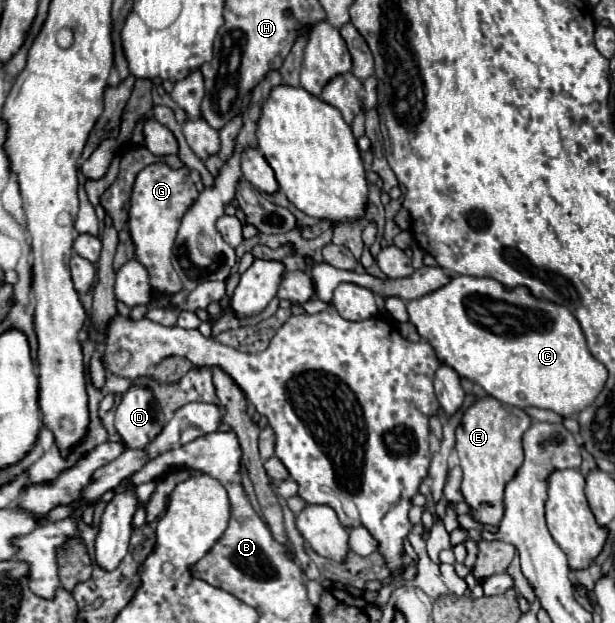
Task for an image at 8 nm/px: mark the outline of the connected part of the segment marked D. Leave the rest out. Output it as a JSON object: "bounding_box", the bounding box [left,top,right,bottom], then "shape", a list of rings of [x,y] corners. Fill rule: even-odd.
{"bounding_box":[115,386,165,448],"shape":[[[129,386],[121,396],[121,404],[115,408],[115,428],[127,448],[143,448],[159,430],[163,430],[165,418],[153,390],[147,386]]]}

